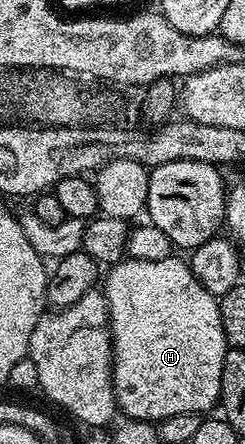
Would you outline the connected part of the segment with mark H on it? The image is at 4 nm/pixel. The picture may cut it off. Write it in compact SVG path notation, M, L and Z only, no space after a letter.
M128 257L120 263L112 264L108 268L109 276L103 279L103 294L105 304L109 310L109 334L113 341L113 392L117 394L117 405L122 416L129 419L144 419L146 421L160 421L167 417L175 417L175 413L209 413L218 406L221 398L221 378L223 377L223 357L227 344L223 337L223 321L219 321L218 296L210 293L195 277L188 262L183 258L170 257L161 261L139 261Z

